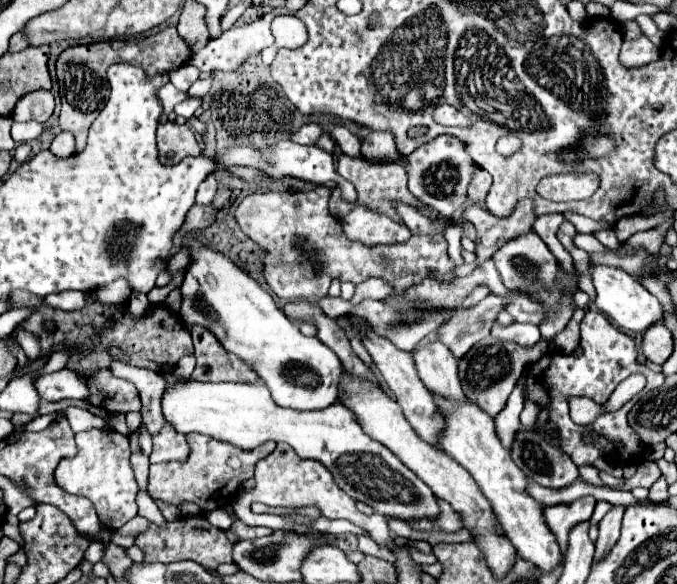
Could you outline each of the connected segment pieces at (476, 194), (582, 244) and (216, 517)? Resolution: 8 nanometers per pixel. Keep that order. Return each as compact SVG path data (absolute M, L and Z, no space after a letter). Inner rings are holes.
M480 169L480 171L472 177L472 183L470 183L470 189L472 189L472 201L474 201L474 203L484 203L490 185L492 185L492 177L490 177L486 171Z
M578 233L574 239L574 245L588 251L588 253L598 253L598 251L606 251L606 247L594 237L594 235L582 235Z
M214 509L214 511L208 511L208 513L202 513L202 517L206 517L206 519L210 519L210 523L214 525L214 527L218 527L218 529L222 529L222 531L226 531L230 525L232 525L232 519L230 519L230 515L224 511L224 509Z

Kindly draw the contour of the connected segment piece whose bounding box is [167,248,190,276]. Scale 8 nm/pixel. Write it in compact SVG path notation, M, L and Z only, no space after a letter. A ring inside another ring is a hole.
M181 248L180 251L176 254L177 255L174 255L170 259L167 266L171 276L178 270L184 269L185 267L187 267L188 263L190 262L190 256L187 255L189 254L188 249Z

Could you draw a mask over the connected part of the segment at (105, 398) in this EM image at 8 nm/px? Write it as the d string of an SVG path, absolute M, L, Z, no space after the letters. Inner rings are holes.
M98 369L94 375L86 377L88 391L92 397L86 399L92 407L104 407L112 413L140 411L140 397L132 383L116 379L108 369Z

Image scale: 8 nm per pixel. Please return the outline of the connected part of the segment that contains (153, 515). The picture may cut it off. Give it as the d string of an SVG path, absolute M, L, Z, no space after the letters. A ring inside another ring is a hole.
M140 489L136 497L138 497L138 515L146 517L146 519L152 521L154 525L160 525L160 527L166 525L166 519L162 517L158 505L156 505L154 501L150 501L150 495L148 495L144 489Z

